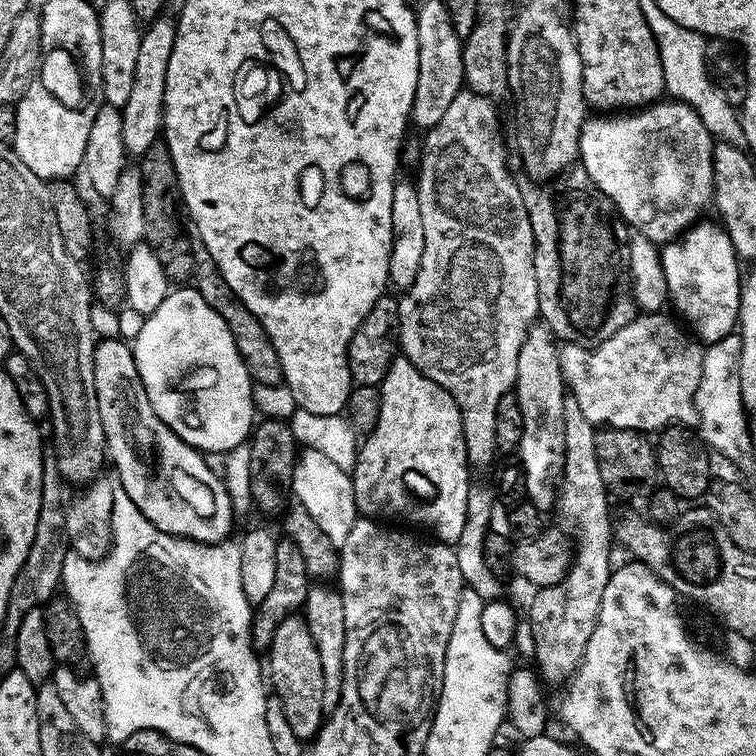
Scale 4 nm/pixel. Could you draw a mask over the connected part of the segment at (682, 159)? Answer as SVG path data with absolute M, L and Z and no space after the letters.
M657 102L647 110L636 110L631 114L616 114L611 118L600 118L604 120L589 119L585 123L580 134L580 154L579 159L582 161L582 167L586 170L589 178L595 182L595 186L600 192L608 196L617 209L620 218L624 220L627 225L630 225L636 230L641 224L644 224L642 230L651 242L655 244L665 244L677 238L681 232L685 231L689 226L697 223L701 219L700 211L704 207L709 207L712 198L712 150L714 147L714 138L706 130L703 122L698 118L698 114L694 109L688 107L686 104L679 102Z

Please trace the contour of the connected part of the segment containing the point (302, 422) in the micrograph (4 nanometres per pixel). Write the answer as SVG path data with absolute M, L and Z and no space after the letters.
M255 383L252 388L252 402L255 411L265 419L288 420L297 445L323 452L332 463L345 472L351 473L356 464L358 434L343 415L312 414L309 411L297 408L293 392L285 384Z

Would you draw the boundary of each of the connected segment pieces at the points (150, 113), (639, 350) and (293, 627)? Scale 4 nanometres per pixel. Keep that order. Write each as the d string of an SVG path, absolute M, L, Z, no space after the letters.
M161 14L151 21L143 29L138 46L138 59L134 69L134 83L130 85L130 95L126 97L123 108L120 109L122 118L122 142L124 151L129 157L143 157L150 146L161 139L164 127L164 95L166 94L166 66L170 66L170 50L174 50L174 38L176 37L176 20Z
M637 315L626 327L618 330L618 334L595 345L594 350L582 344L569 343L560 348L560 369L567 391L593 426L633 428L636 432L649 434L668 425L692 426L699 421L696 395L698 382L702 382L705 345L691 335L684 336L685 329L675 319L672 321L664 315Z
M293 614L274 630L272 644L266 650L266 668L272 671L270 684L274 694L284 708L286 722L290 722L290 730L301 742L308 742L320 731L324 723L324 679L322 678L322 662L318 659L318 650L314 650L314 638L310 638L310 630L306 626L303 615Z

